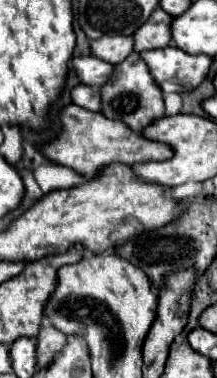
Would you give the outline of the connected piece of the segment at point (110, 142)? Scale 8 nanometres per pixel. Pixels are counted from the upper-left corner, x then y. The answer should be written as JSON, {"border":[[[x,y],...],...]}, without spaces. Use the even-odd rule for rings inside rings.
{"border":[[[69,104],[61,110],[61,132],[57,134],[57,138],[53,138],[51,142],[39,144],[37,148],[51,162],[67,166],[87,180],[97,176],[99,168],[113,164],[113,162],[131,166],[137,162],[169,160],[173,156],[173,150],[169,146],[165,146],[161,142],[151,142],[151,140],[143,138],[143,134],[131,132],[125,124],[119,124],[117,120],[107,120],[103,114],[85,110],[75,104]]]}

